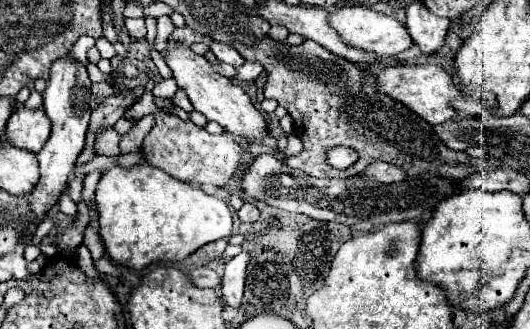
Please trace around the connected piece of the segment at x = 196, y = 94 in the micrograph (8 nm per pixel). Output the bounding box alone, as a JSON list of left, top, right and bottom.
[163,41,265,139]

